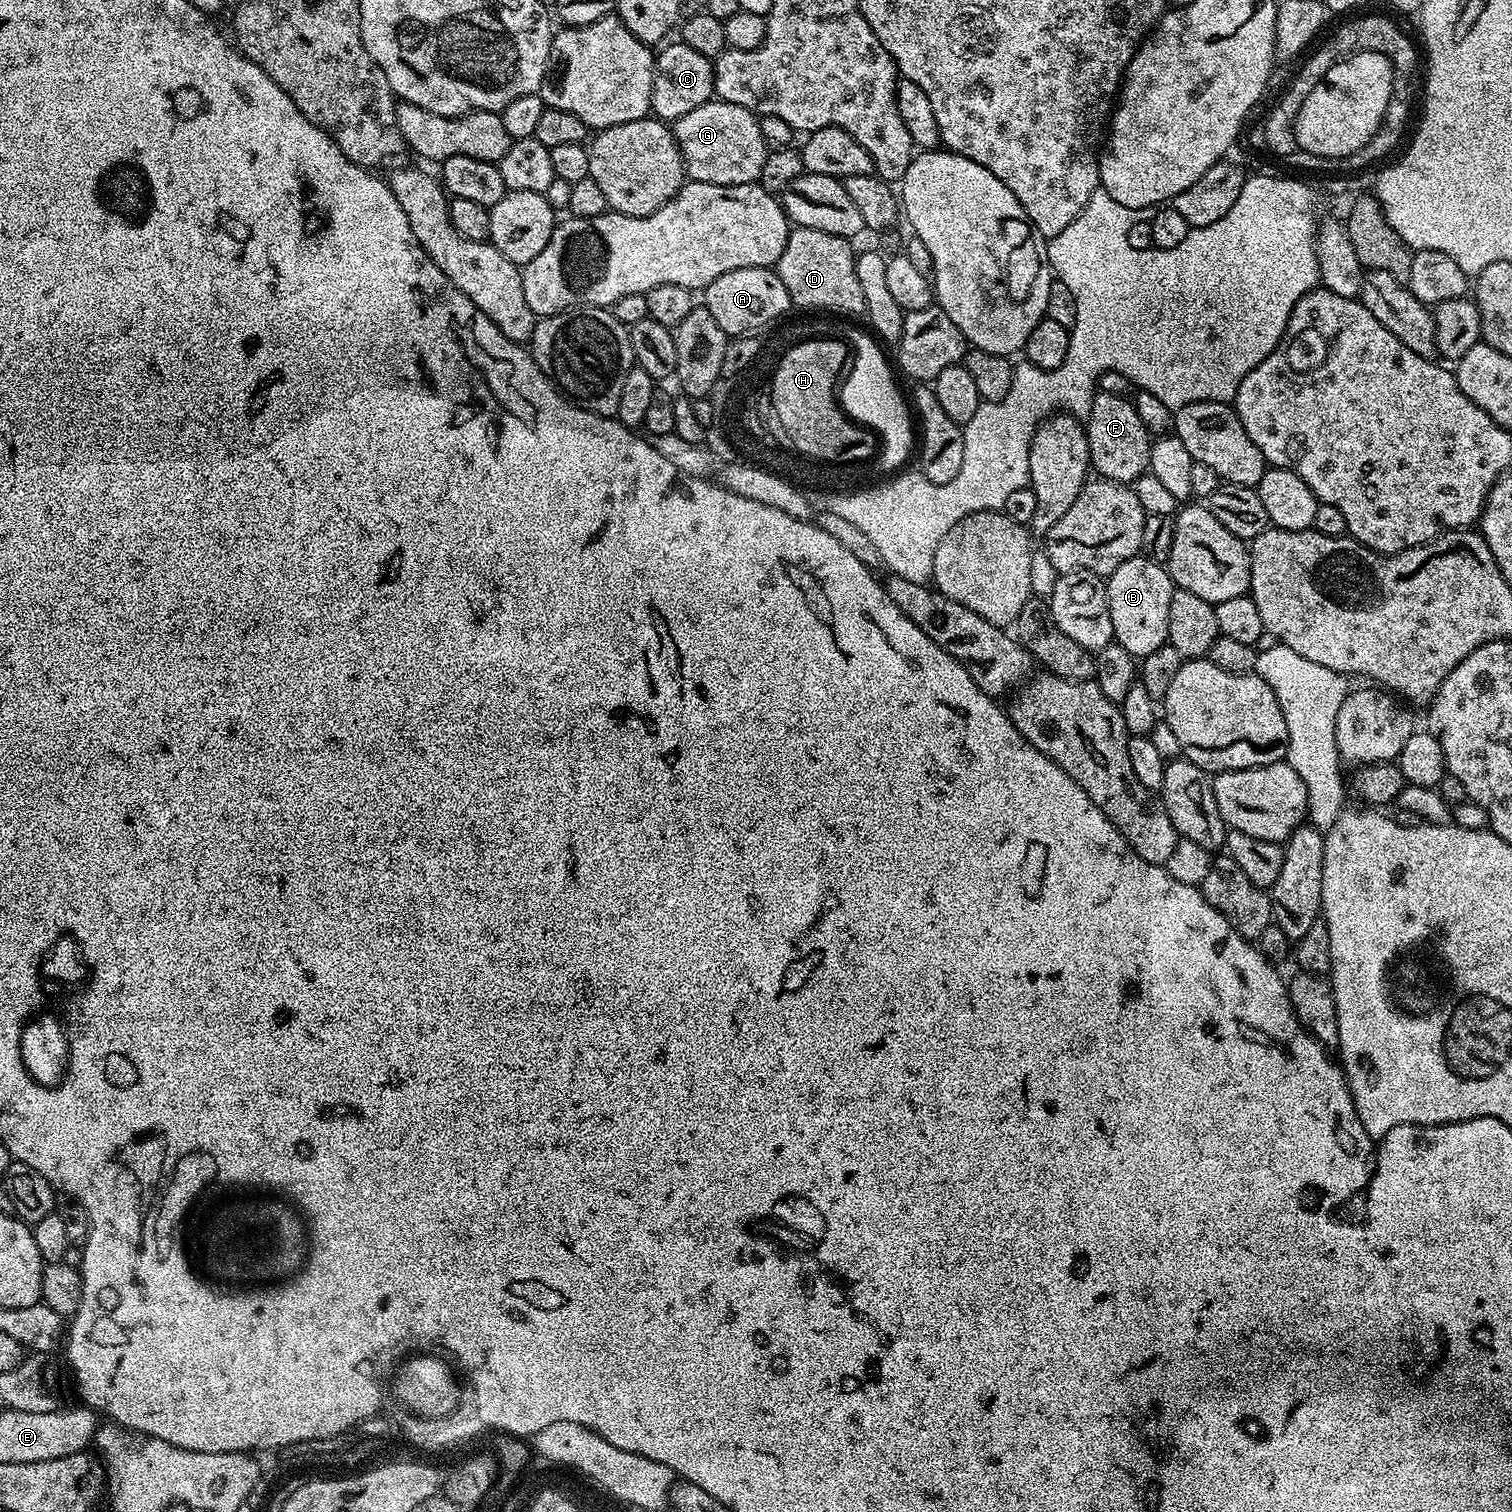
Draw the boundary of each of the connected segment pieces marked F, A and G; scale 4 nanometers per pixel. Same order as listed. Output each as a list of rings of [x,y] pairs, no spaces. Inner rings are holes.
[[[1097,391],[1092,397],[1092,408],[1086,417],[1088,455],[1093,469],[1101,477],[1121,482],[1135,481],[1148,468],[1148,455],[1152,440],[1148,428],[1142,422],[1135,403],[1127,395]]]
[[[768,266],[731,268],[711,280],[703,291],[703,305],[714,314],[718,326],[722,326],[729,334],[756,330],[759,324],[764,324],[767,320],[776,320],[787,308],[793,307],[792,295],[786,290],[779,272]]]
[[[713,98],[702,106],[694,106],[690,114],[682,114],[674,122],[674,135],[684,157],[687,171],[694,180],[715,180],[718,184],[749,184],[761,179],[769,149],[764,142],[757,113],[742,104]]]

